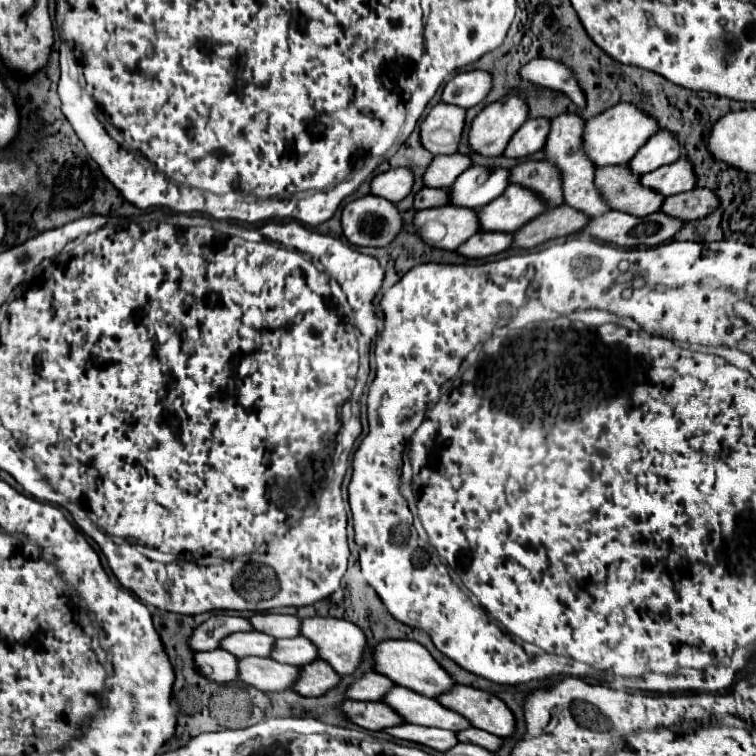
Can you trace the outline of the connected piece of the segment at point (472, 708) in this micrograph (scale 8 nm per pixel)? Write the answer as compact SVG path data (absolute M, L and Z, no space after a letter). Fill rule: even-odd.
M454 685L452 691L438 695L436 701L440 701L442 707L460 711L476 729L484 729L498 737L514 733L514 715L496 695L466 685Z

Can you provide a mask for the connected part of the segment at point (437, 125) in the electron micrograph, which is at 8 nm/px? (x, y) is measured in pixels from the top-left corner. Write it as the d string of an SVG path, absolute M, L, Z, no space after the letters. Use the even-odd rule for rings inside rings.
M438 103L428 117L422 121L420 125L420 143L426 151L430 151L432 155L448 155L454 153L458 143L460 143L460 133L464 129L464 109L456 107L456 105L446 105L446 103ZM436 129L446 129L452 133L454 141L450 145L438 145L434 141L430 141L430 133Z

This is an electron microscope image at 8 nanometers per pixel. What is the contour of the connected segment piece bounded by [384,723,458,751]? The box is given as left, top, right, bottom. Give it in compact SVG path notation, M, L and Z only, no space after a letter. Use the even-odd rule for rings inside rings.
M408 723L394 725L392 729L388 727L388 729L384 729L384 733L388 733L390 737L396 737L396 739L402 739L402 741L426 745L436 751L448 751L458 743L456 735L452 731L436 729L436 727L422 727L422 725L408 725Z

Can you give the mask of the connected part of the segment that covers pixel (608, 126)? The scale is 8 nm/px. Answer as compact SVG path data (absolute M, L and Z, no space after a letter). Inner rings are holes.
M620 103L586 121L582 145L584 145L584 153L588 155L594 167L624 165L628 163L628 159L632 159L632 155L636 155L636 151L644 145L644 141L648 141L656 131L658 131L658 125L652 117L644 115L630 103Z

